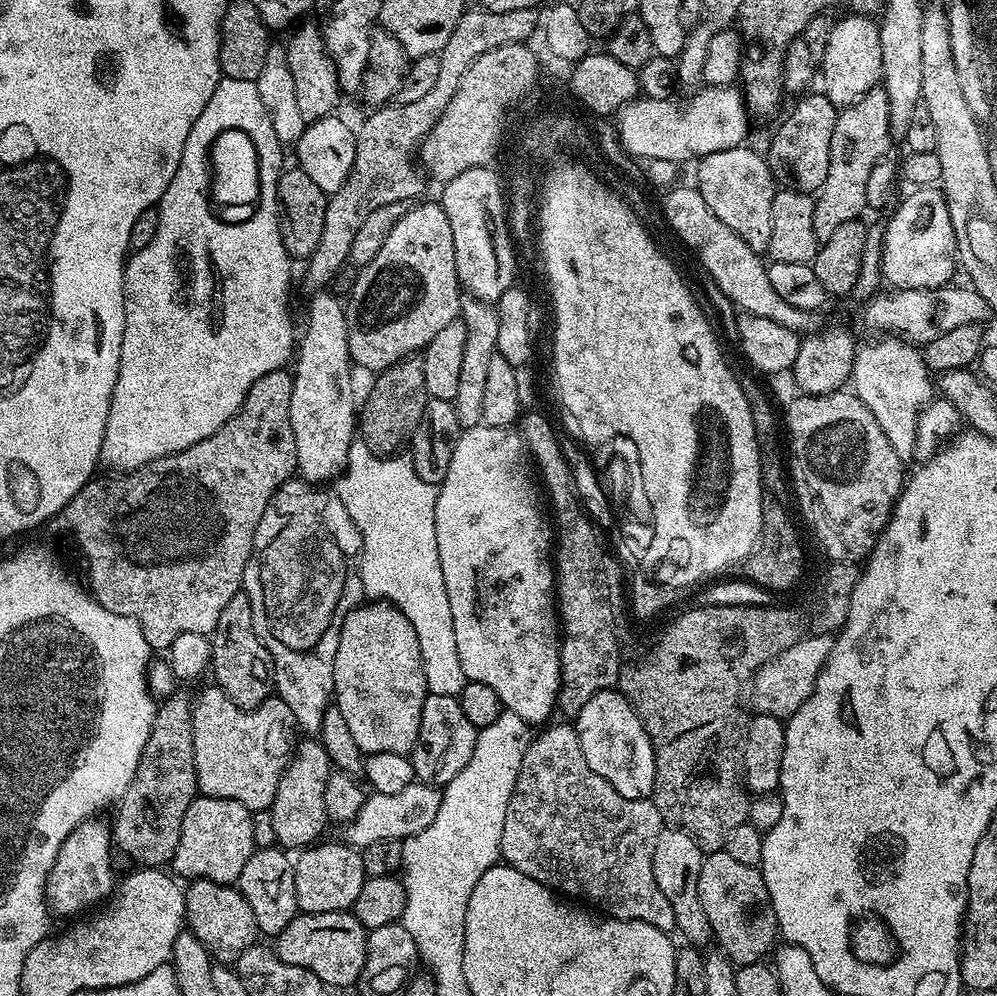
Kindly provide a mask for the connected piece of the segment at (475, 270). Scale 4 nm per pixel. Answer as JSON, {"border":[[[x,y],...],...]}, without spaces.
{"border":[[[489,166],[462,170],[462,174],[447,180],[443,185],[444,193],[438,196],[438,203],[446,210],[450,218],[450,231],[454,234],[454,262],[461,289],[476,300],[491,305],[495,305],[502,294],[513,287],[515,280],[512,279],[518,275],[513,242],[505,216],[505,185],[502,183],[501,173],[496,173],[494,169],[495,167]]]}

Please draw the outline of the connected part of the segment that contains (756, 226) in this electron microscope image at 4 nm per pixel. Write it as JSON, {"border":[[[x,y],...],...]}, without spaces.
{"border":[[[743,144],[730,150],[715,151],[701,157],[696,187],[714,211],[715,217],[734,230],[755,252],[765,253],[771,233],[771,207],[777,193],[777,183],[769,170],[767,159]]]}

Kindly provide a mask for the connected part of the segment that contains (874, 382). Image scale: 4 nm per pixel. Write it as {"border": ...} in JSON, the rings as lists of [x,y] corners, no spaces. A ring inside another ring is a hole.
{"border":[[[904,338],[873,340],[876,340],[873,344],[868,344],[865,348],[863,345],[857,351],[850,388],[866,406],[866,410],[874,414],[874,422],[882,426],[882,434],[890,438],[890,446],[894,446],[900,459],[908,462],[913,459],[920,412],[934,396],[934,380],[924,361],[924,353],[916,344]]]}

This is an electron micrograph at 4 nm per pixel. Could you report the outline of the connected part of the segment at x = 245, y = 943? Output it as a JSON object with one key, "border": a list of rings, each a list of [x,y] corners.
{"border":[[[193,880],[184,888],[184,918],[187,931],[192,932],[206,946],[217,965],[231,965],[258,940],[254,910],[239,887],[209,880]]]}

